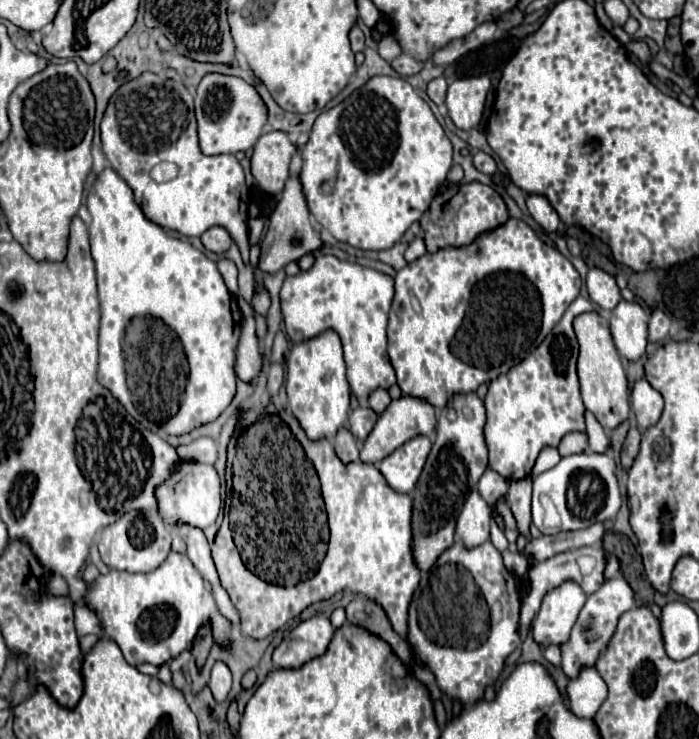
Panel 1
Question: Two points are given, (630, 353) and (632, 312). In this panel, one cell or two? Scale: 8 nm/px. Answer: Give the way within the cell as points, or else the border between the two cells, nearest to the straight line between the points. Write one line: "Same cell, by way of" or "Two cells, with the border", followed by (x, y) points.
Same cell, by way of (636, 347)

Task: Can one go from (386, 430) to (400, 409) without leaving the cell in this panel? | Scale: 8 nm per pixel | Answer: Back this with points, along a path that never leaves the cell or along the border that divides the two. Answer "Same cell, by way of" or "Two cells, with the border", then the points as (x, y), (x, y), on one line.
Same cell, by way of (389, 418)

